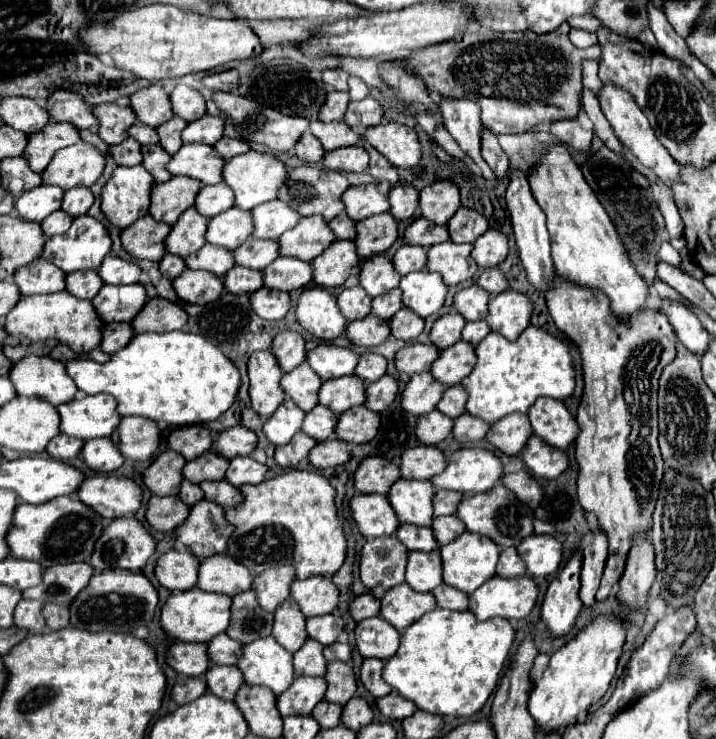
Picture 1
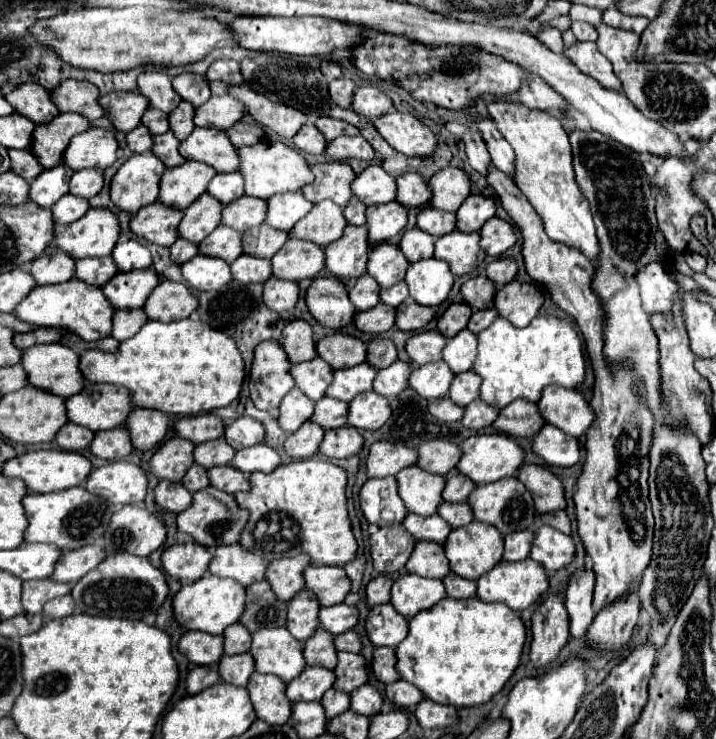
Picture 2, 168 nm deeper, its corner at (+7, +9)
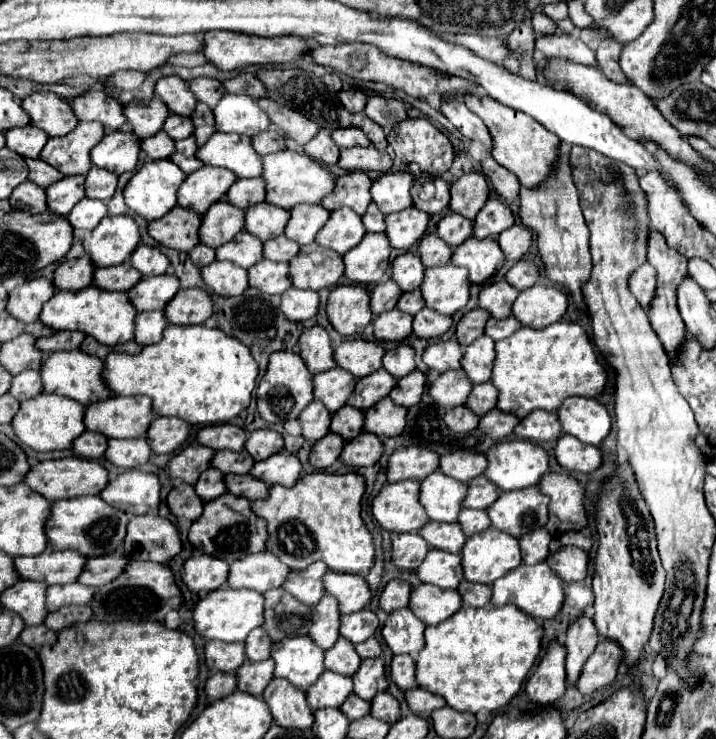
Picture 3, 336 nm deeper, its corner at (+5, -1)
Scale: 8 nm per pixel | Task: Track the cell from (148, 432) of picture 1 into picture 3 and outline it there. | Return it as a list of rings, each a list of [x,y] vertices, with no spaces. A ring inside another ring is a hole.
[[[155,418],[147,430],[147,442],[153,454],[173,454],[189,436],[189,424],[179,418]]]

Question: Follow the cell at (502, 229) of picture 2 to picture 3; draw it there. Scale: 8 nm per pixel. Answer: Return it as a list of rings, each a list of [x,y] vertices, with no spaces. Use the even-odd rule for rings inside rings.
[[[511,226],[505,232],[499,234],[499,246],[505,252],[505,258],[509,262],[517,262],[527,254],[531,242],[533,242],[533,232],[525,226]]]

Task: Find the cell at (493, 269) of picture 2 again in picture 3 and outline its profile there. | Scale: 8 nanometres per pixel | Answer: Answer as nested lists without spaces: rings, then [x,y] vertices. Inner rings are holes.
[[[521,260],[521,262],[517,262],[517,264],[507,272],[505,280],[507,280],[511,286],[515,286],[517,290],[525,290],[525,288],[531,288],[531,286],[537,282],[539,274],[541,274],[541,270],[539,270],[539,266],[537,266],[535,262],[531,262],[531,260]]]

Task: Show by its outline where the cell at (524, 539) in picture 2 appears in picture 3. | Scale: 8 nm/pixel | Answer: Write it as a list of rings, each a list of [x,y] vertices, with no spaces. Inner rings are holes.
[[[537,528],[535,532],[529,532],[521,538],[521,552],[523,552],[523,564],[539,564],[549,554],[549,542],[553,536],[545,528]]]

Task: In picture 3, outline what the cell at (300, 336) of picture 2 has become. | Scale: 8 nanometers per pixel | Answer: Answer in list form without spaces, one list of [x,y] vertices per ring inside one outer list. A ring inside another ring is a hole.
[[[313,326],[305,330],[297,342],[297,348],[299,348],[301,358],[307,362],[307,368],[313,374],[319,374],[337,366],[333,360],[331,338],[327,330],[321,326]]]

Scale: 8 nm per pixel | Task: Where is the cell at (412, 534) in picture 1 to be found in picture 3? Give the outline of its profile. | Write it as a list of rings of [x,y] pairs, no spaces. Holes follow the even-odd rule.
[[[427,522],[419,534],[429,542],[429,546],[435,546],[439,550],[447,550],[453,554],[459,554],[463,544],[467,542],[463,530],[459,524],[443,524],[443,522]]]

